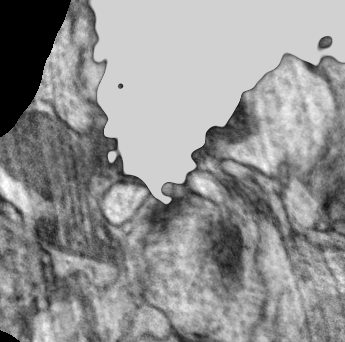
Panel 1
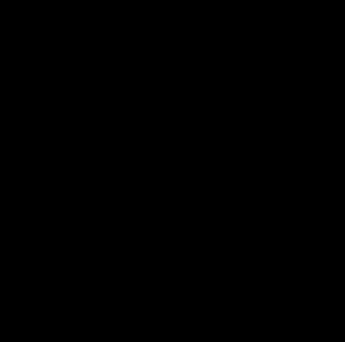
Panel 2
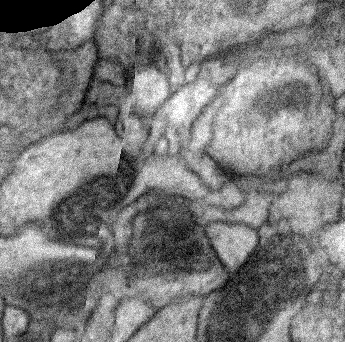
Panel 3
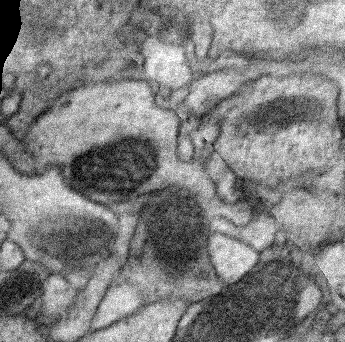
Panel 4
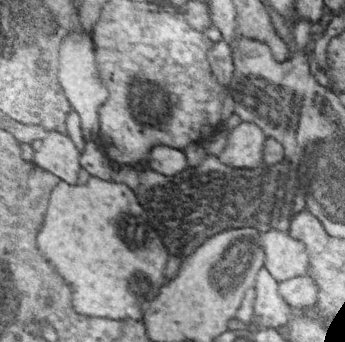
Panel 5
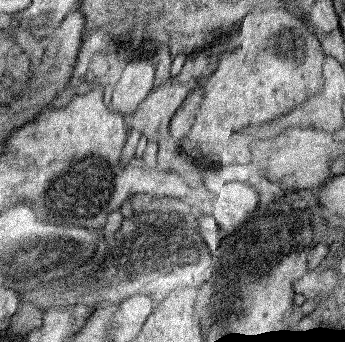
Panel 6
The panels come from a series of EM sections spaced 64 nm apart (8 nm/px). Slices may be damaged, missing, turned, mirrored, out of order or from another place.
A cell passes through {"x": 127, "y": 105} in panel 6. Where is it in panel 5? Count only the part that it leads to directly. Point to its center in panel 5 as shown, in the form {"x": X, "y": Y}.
{"x": 58, "y": 153}

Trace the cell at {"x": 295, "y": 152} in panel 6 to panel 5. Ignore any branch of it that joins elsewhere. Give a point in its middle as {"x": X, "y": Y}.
{"x": 253, "y": 22}

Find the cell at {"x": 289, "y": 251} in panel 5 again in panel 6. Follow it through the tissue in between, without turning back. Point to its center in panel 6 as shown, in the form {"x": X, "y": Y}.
{"x": 133, "y": 312}

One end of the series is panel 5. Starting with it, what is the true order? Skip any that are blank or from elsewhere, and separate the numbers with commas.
5, 1, 4, 3, 6

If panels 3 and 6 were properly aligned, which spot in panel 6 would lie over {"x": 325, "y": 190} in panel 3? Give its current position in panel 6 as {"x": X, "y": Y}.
{"x": 331, "y": 140}

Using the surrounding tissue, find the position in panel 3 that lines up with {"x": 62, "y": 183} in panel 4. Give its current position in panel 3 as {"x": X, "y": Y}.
{"x": 47, "y": 236}

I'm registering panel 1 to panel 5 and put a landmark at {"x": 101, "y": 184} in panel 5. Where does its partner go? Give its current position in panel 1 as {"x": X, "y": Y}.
{"x": 265, "y": 168}

